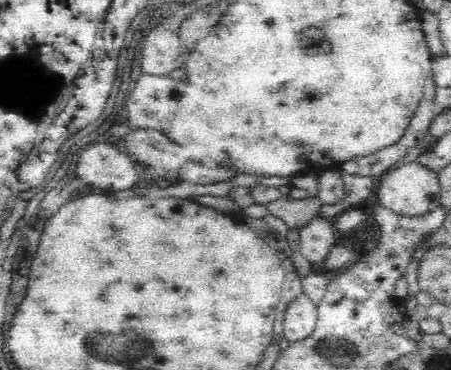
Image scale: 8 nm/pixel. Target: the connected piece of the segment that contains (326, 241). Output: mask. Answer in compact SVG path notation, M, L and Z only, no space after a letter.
M316 215L309 224L300 229L300 252L314 266L323 263L329 249L334 247L335 237L338 235L335 222L335 218L325 219Z

